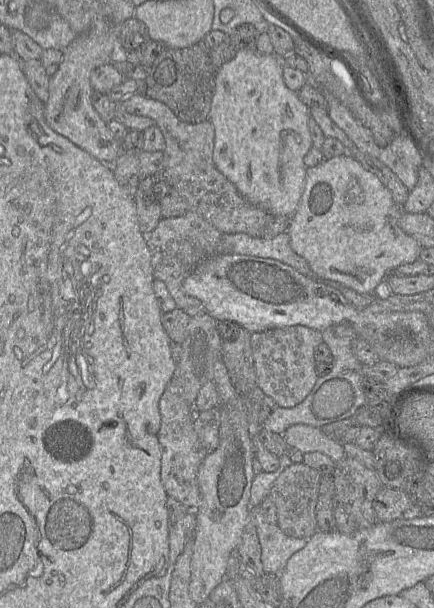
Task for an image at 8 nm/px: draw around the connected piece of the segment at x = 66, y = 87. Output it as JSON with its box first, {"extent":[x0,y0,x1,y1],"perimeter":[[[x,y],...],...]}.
{"extent":[44,19,122,165],"perimeter":[[[95,19],[88,31],[74,38],[63,51],[57,72],[50,77],[49,97],[44,107],[45,120],[51,129],[107,165],[112,165],[121,154],[122,142],[115,139],[93,107],[90,74],[93,69],[111,62],[114,43],[119,38],[119,26],[106,19]]]}

